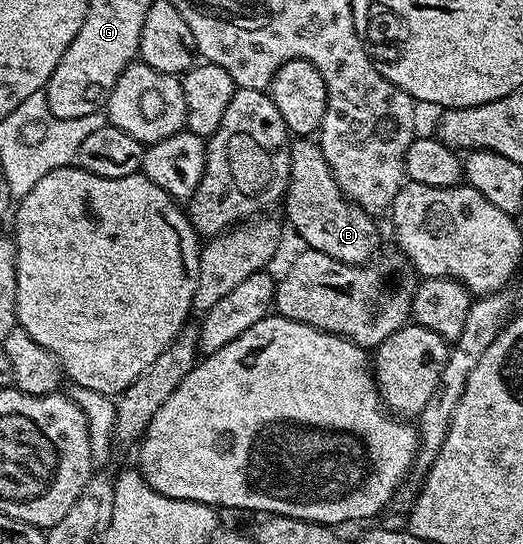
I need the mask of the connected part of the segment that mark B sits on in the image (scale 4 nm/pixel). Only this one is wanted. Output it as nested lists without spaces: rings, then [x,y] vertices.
[[[294,139],[290,142],[290,182],[286,185],[285,205],[290,225],[298,232],[305,248],[326,253],[349,265],[364,265],[375,260],[380,243],[378,221],[340,191],[317,140]]]

